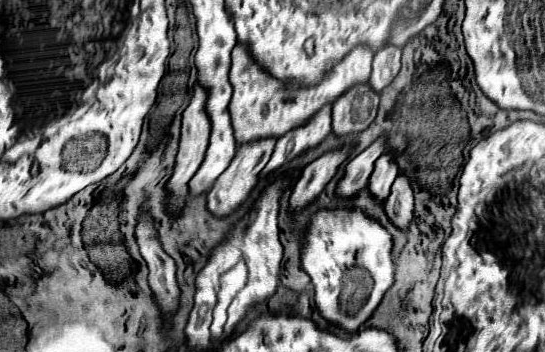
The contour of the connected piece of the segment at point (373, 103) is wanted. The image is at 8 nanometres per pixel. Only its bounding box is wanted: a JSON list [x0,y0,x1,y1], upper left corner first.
[333,83,379,135]

